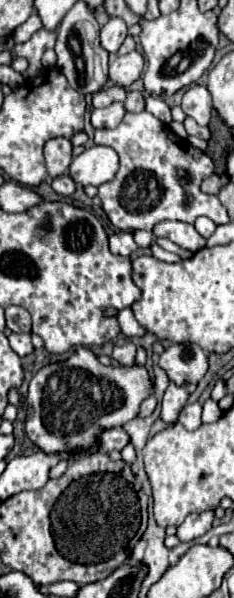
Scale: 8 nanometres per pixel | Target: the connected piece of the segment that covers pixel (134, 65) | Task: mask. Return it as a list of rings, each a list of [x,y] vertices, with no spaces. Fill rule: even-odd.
[[[136,50],[124,56],[116,56],[110,62],[110,80],[122,88],[128,88],[134,80],[140,78],[142,68],[144,68],[144,58]]]

